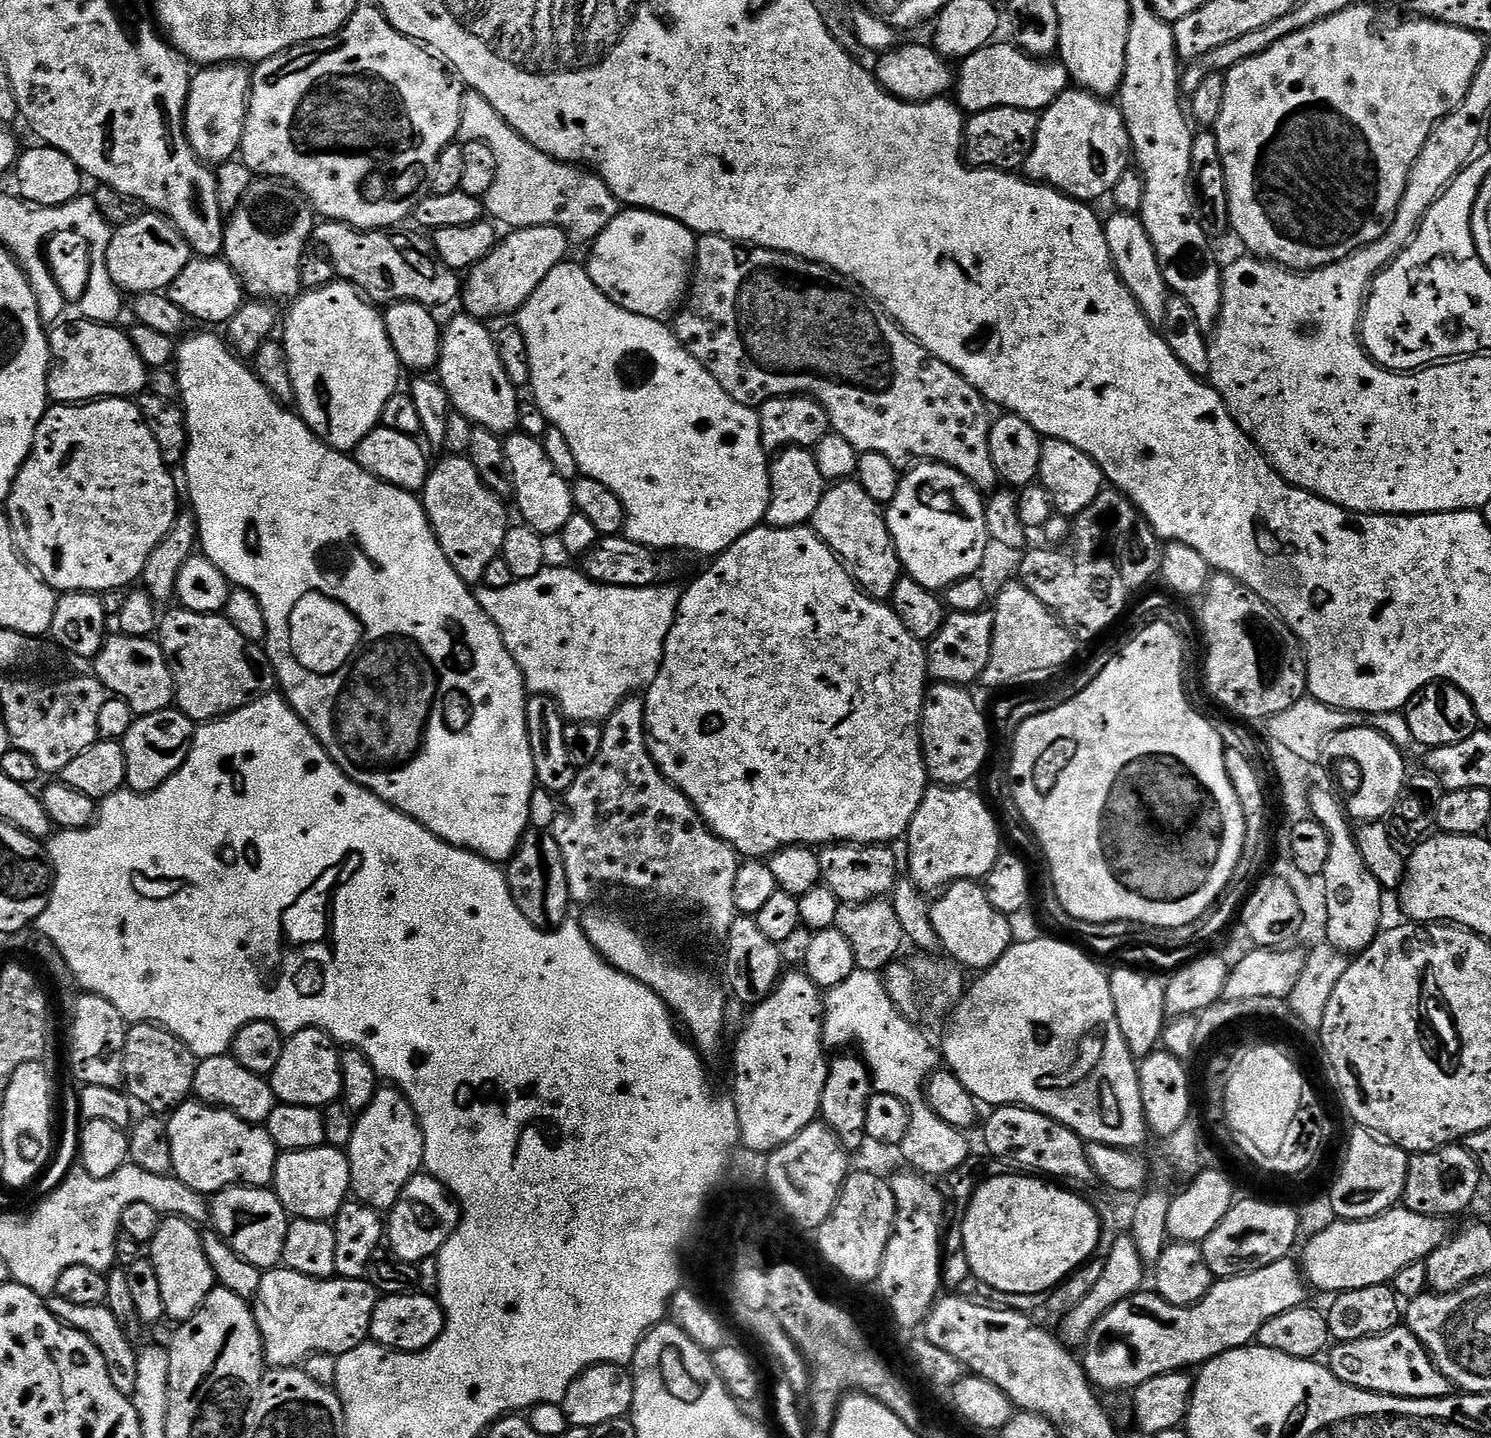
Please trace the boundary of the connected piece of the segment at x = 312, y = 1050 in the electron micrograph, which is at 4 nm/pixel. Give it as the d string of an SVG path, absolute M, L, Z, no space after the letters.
M307 1028L301 1032L291 1033L285 1039L282 1059L278 1061L278 1066L274 1066L270 1083L277 1101L281 1104L293 1104L294 1106L310 1106L311 1108L327 1109L327 1104L332 1104L341 1099L342 1090L342 1070L340 1069L340 1053L335 1040L323 1032L320 1028Z

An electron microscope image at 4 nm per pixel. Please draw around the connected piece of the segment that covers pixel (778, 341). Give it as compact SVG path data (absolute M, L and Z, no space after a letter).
M700 236L696 242L695 263L694 271L691 275L691 285L687 291L687 297L682 307L675 313L674 320L676 320L676 324L674 323L674 331L678 339L682 342L682 346L715 378L718 382L718 386L722 386L722 390L726 390L726 394L730 394L730 398L734 398L734 402L742 402L742 406L746 406L747 408L759 409L760 405L765 404L770 398L778 398L779 396L812 396L826 410L826 414L832 423L832 431L842 434L842 438L846 438L846 442L850 442L850 446L854 446L857 452L886 454L886 458L890 458L890 462L894 462L898 466L908 466L913 462L945 464L961 472L962 475L976 487L977 492L981 494L991 494L997 491L998 485L1001 483L1001 478L996 472L994 458L990 458L990 430L992 429L992 423L986 420L986 401L983 394L978 390L974 390L974 386L970 386L970 382L966 382L966 378L962 378L962 374L958 374L958 370L954 370L950 366L946 366L946 362L934 358L934 354L930 354L930 350L926 350L912 336L906 335L906 333L896 325L896 321L885 312L883 306L879 304L873 296L869 296L862 286L858 286L853 280L848 279L847 276L838 274L833 268L827 268L821 264L804 260L801 256L791 256L789 252L775 252L769 248L745 246L737 241L728 240L725 236Z

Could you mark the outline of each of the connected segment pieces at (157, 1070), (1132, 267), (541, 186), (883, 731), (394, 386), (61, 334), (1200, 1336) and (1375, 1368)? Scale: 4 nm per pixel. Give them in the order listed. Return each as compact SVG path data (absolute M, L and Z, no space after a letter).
M133 1024L128 1028L124 1051L124 1088L137 1105L145 1104L149 1113L171 1113L173 1108L180 1107L192 1096L197 1063L197 1056L173 1032L168 1032L159 1024Z
M1113 211L1109 220L1103 221L1106 234L1106 246L1110 246L1112 265L1120 275L1121 282L1134 294L1134 302L1146 314L1148 321L1157 328L1163 329L1166 322L1166 306L1170 295L1166 286L1166 278L1162 278L1162 270L1158 266L1158 254L1154 254L1154 242L1150 242L1150 234L1146 234L1146 226L1139 215L1131 212Z
M465 91L458 136L464 142L481 140L494 150L498 174L486 197L486 212L501 225L512 224L508 226L517 229L534 224L553 224L555 228L564 229L573 241L592 242L621 211L620 201L599 176L580 166L561 164L542 154L542 150L534 150L534 146L519 136L482 94Z
M761 526L750 530L738 542L730 545L725 552L720 553L711 561L708 572L704 572L688 589L683 589L680 598L680 609L676 611L676 621L666 638L664 647L664 660L660 663L658 674L652 685L646 690L643 697L644 702L644 727L648 733L648 748L652 752L654 762L660 767L660 773L666 777L673 786L682 790L686 798L698 810L698 814L708 823L708 829L718 838L726 841L731 848L744 858L771 858L774 853L783 848L794 848L797 846L831 846L833 844L879 844L881 846L891 845L891 840L896 840L907 833L914 814L918 814L918 806L930 787L928 768L924 764L924 752L920 749L920 715L924 709L924 694L930 684L928 674L928 653L925 645L902 626L898 614L887 603L873 600L866 595L853 580L850 573L844 568L837 556L826 546L826 542L820 540L820 535L812 531L811 527L801 526L798 528L769 528Z
M343 282L305 291L289 308L288 321L282 324L282 343L294 382L295 411L319 440L339 452L351 453L366 434L377 428L386 402L401 387L402 365L388 337L381 309L369 303L359 288Z
M75 318L69 324L60 322L55 325L48 332L48 347L52 349L52 363L50 365L50 371L48 374L48 394L49 397L57 404L83 404L89 400L106 400L109 398L136 398L139 397L140 393L145 391L148 387L148 378L150 370L142 362L142 358L138 354L138 350L134 350L134 342L132 341L131 335L127 331L124 332L120 329L120 326L113 326L111 324L96 324L92 320L86 320L83 318Z
M1289 1258L1270 1262L1270 1266L1262 1266L1262 1270L1245 1276L1235 1276L1229 1280L1217 1279L1204 1298L1191 1308L1174 1306L1152 1290L1141 1290L1118 1302L1093 1326L1086 1337L1088 1349L1085 1350L1084 1356L1082 1352L1082 1363L1088 1379L1100 1390L1135 1390L1142 1382L1150 1382L1150 1378L1158 1378L1167 1372L1192 1370L1202 1366L1207 1360L1218 1358L1218 1354L1249 1347L1255 1341L1258 1330L1262 1330L1262 1326L1266 1326L1270 1318L1276 1317L1277 1314L1286 1314L1286 1310L1294 1310L1305 1303L1306 1281L1301 1265L1297 1261L1295 1264L1294 1261L1295 1259Z
M1407 1326L1395 1328L1381 1336L1333 1343L1327 1349L1327 1356L1326 1367L1342 1382L1360 1388L1363 1392L1378 1392L1382 1396L1400 1396L1404 1400L1441 1400L1443 1396L1453 1395L1454 1392L1454 1385L1436 1369L1422 1342L1418 1342L1416 1335Z

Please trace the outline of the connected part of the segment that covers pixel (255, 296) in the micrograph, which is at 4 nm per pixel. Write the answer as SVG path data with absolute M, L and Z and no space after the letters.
M262 176L253 179L252 185L241 198L240 204L227 217L224 226L223 259L238 274L244 284L244 291L253 300L292 302L301 295L300 267L302 254L310 247L318 217L309 200L287 180L276 180L273 176Z

